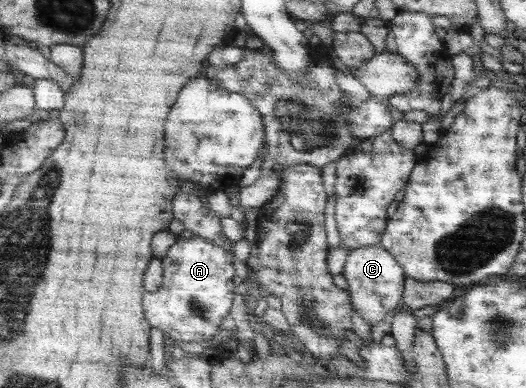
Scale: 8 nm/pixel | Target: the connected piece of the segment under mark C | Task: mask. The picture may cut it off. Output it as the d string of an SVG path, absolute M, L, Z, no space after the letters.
M379 245L349 250L340 274L344 277L353 312L367 321L367 325L379 323L385 313L391 313L399 305L404 273L393 256Z

